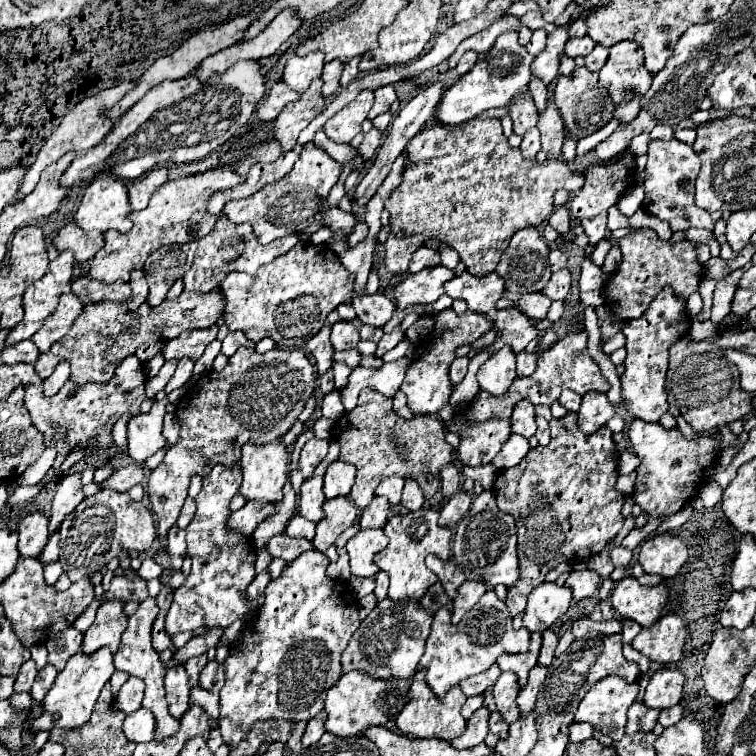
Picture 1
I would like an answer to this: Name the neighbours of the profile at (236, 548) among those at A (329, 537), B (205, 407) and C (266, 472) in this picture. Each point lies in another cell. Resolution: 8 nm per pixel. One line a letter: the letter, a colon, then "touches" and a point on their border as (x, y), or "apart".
A: apart
B: touches (222, 466)
C: touches (242, 476)

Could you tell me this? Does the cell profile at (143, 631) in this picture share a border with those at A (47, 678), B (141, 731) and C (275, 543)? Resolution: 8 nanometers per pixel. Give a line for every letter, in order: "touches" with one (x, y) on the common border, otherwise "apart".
A: apart
B: touches (154, 721)
C: apart

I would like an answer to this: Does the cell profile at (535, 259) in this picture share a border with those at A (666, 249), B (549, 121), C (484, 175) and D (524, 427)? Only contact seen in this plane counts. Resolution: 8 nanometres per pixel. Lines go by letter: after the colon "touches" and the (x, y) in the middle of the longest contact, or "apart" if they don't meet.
A: apart
B: apart
C: touches (509, 242)
D: apart

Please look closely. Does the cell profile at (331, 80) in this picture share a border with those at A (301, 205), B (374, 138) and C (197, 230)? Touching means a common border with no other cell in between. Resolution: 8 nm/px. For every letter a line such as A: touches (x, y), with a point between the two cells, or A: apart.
A: apart
B: apart
C: apart

